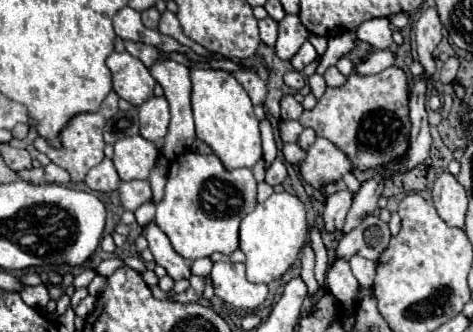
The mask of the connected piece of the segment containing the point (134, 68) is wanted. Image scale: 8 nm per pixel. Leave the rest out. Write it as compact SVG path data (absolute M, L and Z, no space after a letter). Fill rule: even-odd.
M112 52L106 60L112 72L114 92L134 106L140 106L152 96L156 80L150 76L148 68L128 52Z

